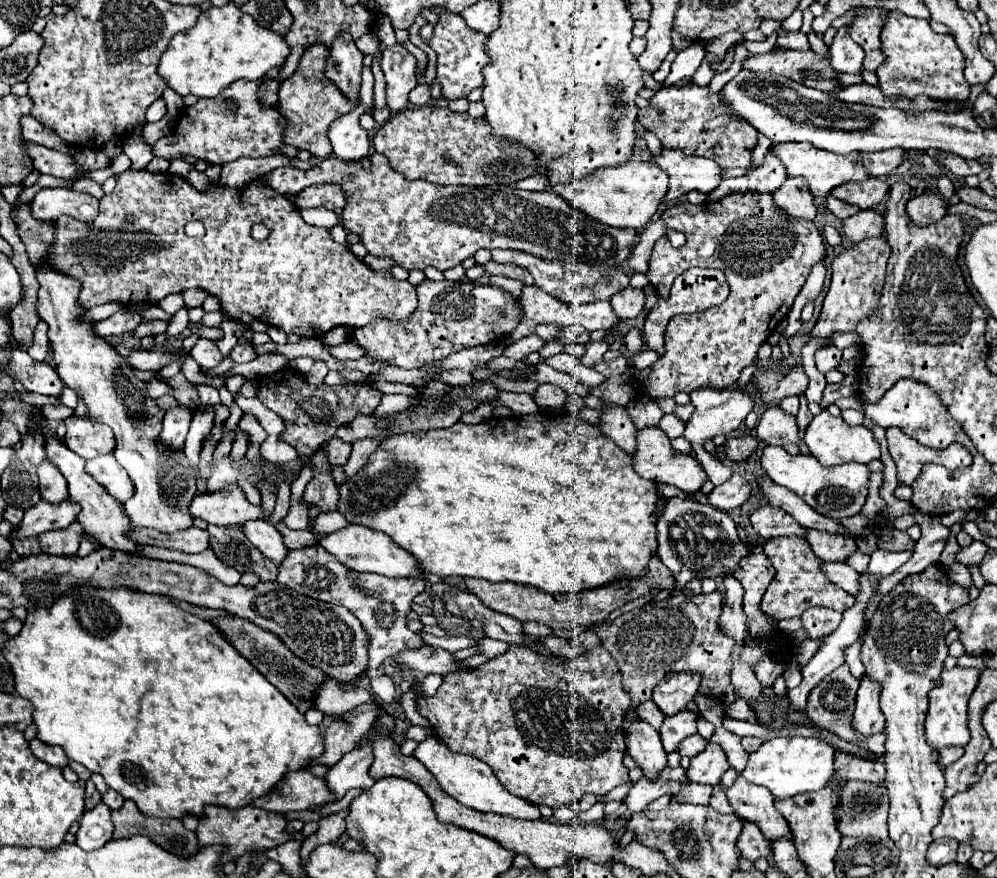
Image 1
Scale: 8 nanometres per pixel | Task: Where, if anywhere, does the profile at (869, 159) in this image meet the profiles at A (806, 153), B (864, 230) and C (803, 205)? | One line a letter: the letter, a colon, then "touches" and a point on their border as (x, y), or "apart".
A: touches (862, 163)
B: apart
C: apart

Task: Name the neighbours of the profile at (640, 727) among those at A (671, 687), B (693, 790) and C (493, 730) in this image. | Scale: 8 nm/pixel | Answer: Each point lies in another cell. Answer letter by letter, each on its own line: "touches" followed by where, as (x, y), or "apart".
A: apart
B: apart
C: touches (624, 738)

